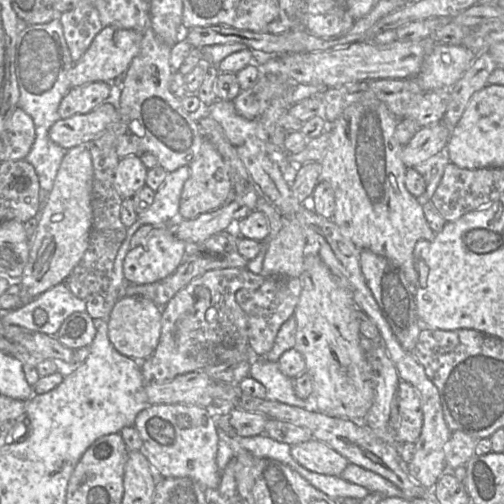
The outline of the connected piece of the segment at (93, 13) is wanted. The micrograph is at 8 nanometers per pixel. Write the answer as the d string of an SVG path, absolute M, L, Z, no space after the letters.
M87 2L59 14L64 37L73 63L87 51L95 36L103 29L98 10Z

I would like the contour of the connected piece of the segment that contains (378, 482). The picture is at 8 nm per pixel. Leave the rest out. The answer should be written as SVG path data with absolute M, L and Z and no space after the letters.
M349 463L340 475L344 480L366 488L369 492L382 496L404 497L402 491L382 476Z

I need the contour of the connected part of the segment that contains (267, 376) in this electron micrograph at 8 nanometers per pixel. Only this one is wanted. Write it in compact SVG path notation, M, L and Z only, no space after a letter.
M262 357L251 358L249 377L261 383L266 390L266 400L296 406L306 410L315 410L312 407L312 396L300 399L296 396L293 381L285 376L277 362L267 361Z

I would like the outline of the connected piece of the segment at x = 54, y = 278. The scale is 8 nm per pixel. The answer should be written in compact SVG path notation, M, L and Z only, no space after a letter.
M81 144L66 151L30 243L29 258L20 277L20 297L23 304L27 304L53 286L65 283L87 250L92 227L93 174L88 144Z

